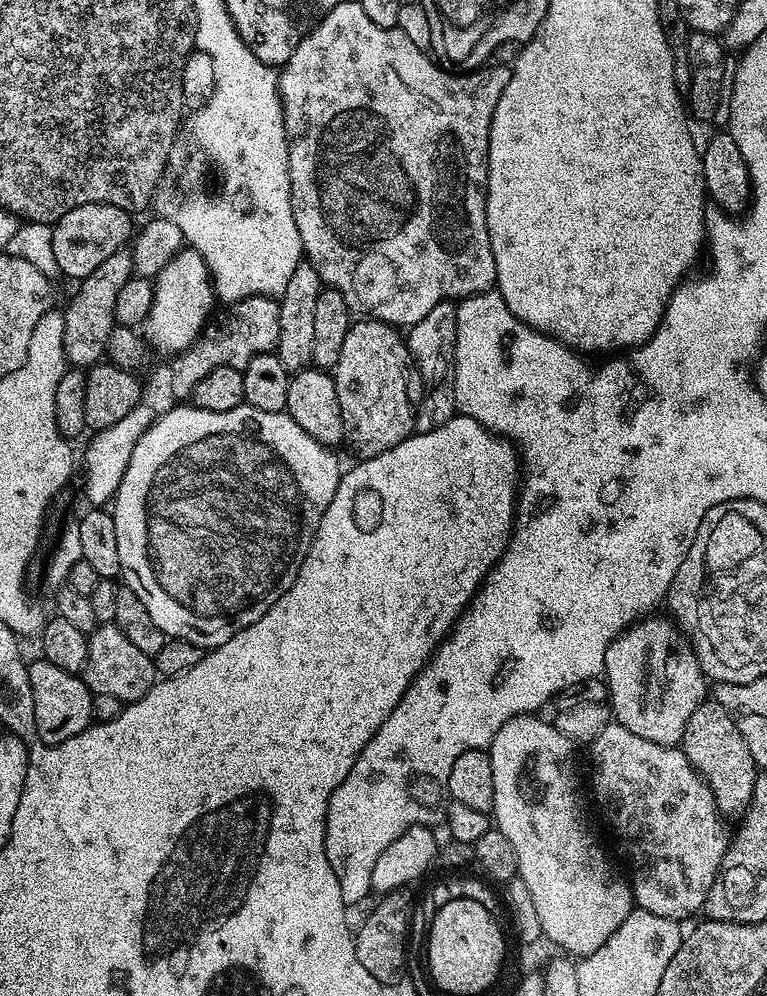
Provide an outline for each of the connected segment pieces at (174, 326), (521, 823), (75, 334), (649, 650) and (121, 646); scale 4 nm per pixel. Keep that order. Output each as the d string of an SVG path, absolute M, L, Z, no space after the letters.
M191 246L181 248L154 278L150 314L142 325L142 335L148 341L149 349L153 353L161 352L165 358L187 350L199 338L200 331L213 315L212 304L216 303L212 274L202 254L198 254Z
M536 714L511 716L506 726L494 734L494 742L486 749L494 778L490 812L495 828L506 834L510 846L514 846L518 874L534 897L538 922L542 922L543 939L553 940L558 947L565 948L565 953L583 958L594 954L594 950L598 950L598 946L602 946L602 942L606 942L606 938L610 938L610 934L614 934L614 930L626 922L634 907L632 885L623 875L616 876L595 834L580 817L580 780L572 773L576 768L576 760L572 757L574 741L562 734L555 723L548 721L547 724L540 718Z
M123 247L110 254L110 258L106 258L106 262L102 262L102 266L94 270L94 274L85 276L75 285L76 293L73 294L68 308L63 309L62 346L71 367L87 370L105 359L108 339L117 325L114 302L118 302L122 286L126 286L133 274L132 253L127 247Z
M660 615L637 620L609 646L603 675L615 723L641 738L650 738L650 742L676 746L683 741L690 714L709 695L710 684L688 637L677 628L675 620Z
M110 623L97 626L88 636L88 657L82 679L93 696L111 694L122 702L131 702L151 690L158 673L153 657L142 654L142 650L138 650L115 623Z

